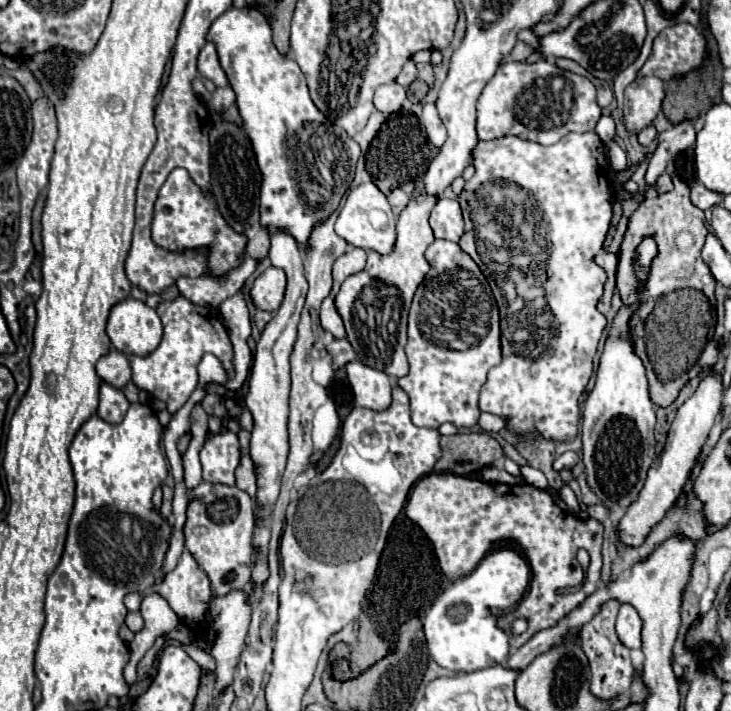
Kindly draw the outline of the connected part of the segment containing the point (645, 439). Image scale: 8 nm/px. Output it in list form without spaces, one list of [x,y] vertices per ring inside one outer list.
[[[638,302],[624,304],[608,330],[604,352],[600,356],[600,368],[596,374],[596,386],[584,402],[582,442],[584,464],[588,484],[600,502],[610,508],[628,508],[644,486],[650,464],[656,458],[654,452],[654,404],[648,396],[648,378],[642,360],[634,352],[630,320],[638,310]]]

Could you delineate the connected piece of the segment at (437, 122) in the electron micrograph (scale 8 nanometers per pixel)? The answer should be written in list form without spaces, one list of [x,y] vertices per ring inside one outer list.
[[[434,102],[424,104],[419,123],[426,130],[428,141],[434,144],[436,148],[440,148],[446,140],[446,128],[444,128],[440,116],[438,116],[438,110],[436,110]]]

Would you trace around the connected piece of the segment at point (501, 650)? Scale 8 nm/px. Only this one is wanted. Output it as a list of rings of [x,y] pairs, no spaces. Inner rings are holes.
[[[500,546],[480,560],[466,576],[452,580],[434,600],[426,618],[424,634],[430,656],[454,672],[476,672],[504,664],[510,654],[510,628],[500,628],[498,618],[518,606],[530,584],[530,568],[518,550]]]

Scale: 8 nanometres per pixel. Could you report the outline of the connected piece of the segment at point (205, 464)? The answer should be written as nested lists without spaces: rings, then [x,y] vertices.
[[[226,400],[226,406],[232,416],[230,420],[224,420],[224,424],[228,426],[228,432],[222,436],[208,434],[206,444],[200,452],[200,460],[202,460],[202,468],[204,468],[202,476],[206,482],[222,482],[222,484],[234,486],[234,482],[236,482],[234,470],[240,460],[240,446],[238,446],[238,438],[236,438],[236,432],[240,430],[240,426],[234,418],[244,408],[236,400]]]

